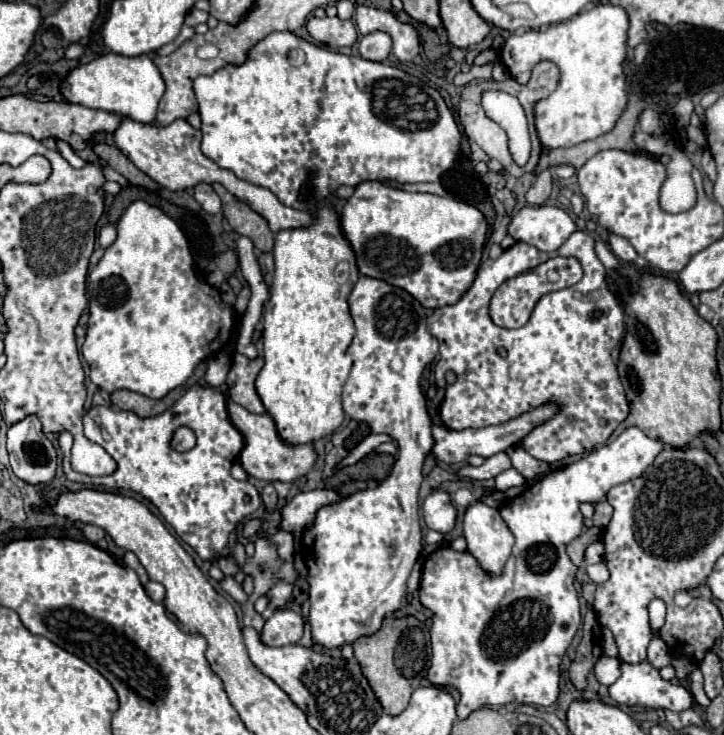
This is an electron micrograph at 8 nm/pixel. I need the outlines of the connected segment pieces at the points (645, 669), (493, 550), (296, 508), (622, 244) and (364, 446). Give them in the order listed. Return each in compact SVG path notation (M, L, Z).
M621 662L621 676L609 686L609 696L617 702L617 704L625 704L625 706L639 706L639 708L651 708L651 710L673 710L673 712L681 712L691 708L691 694L685 686L681 684L673 684L667 682L659 676L659 670L655 670L649 662L639 662L639 664L627 664Z
M477 502L467 508L463 518L463 534L467 550L479 560L483 570L497 574L511 556L515 538L503 522L499 508Z
M311 490L311 492L299 492L291 502L287 502L281 510L283 522L281 528L293 532L299 536L303 530L313 526L315 514L321 506L333 504L341 500L341 496L335 490Z
M611 234L611 236L609 236L609 246L611 246L611 250L615 252L615 256L617 256L619 260L637 262L637 252L635 252L635 248L633 248L625 238Z
M369 433L349 454L337 465L337 468L353 465L369 453L373 452L377 446L384 442L393 441L387 434Z

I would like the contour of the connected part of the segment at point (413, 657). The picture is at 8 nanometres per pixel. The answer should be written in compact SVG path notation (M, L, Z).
M413 616L385 618L377 634L359 638L353 644L361 672L363 676L367 676L371 690L375 692L377 700L389 716L397 716L399 712L403 712L409 704L413 690L421 686L421 680L425 676L423 670L427 668L427 648L429 636L425 636L425 624Z

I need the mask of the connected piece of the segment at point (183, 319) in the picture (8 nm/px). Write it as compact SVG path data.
M143 200L133 202L123 212L117 224L117 240L105 250L101 262L95 266L95 270L91 270L89 280L89 322L81 354L91 368L91 382L107 394L127 388L147 398L163 398L169 390L185 384L195 368L209 356L215 356L231 336L235 318L233 306L221 298L221 292L215 286L201 280L197 282L193 256L185 234L173 218Z

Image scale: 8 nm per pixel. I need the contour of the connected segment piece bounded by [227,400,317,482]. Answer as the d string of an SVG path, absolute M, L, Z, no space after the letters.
M229 400L227 404L229 408L229 418L231 422L235 424L235 428L243 434L245 438L245 448L241 452L241 466L247 470L249 476L255 476L259 480L265 480L265 482L295 482L299 480L301 476L305 476L315 460L317 460L317 452L313 448L313 444L287 444L279 434L277 434L277 428L275 428L275 420L267 414L259 416L259 414L251 414L247 412L243 406L235 404Z

